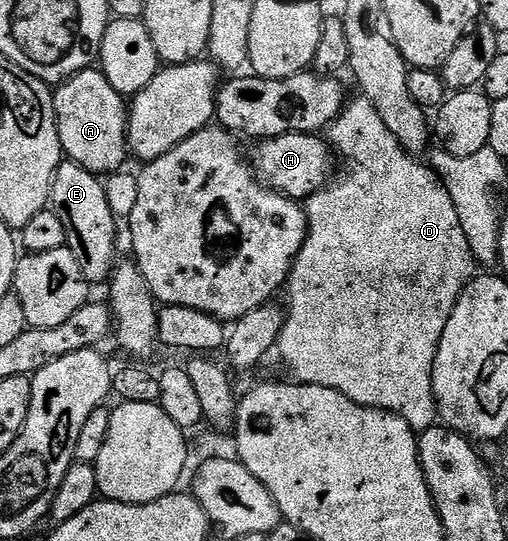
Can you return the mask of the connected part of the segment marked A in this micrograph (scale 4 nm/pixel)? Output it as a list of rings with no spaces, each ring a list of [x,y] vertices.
[[[95,67],[77,72],[68,77],[55,89],[54,110],[56,111],[56,125],[60,135],[60,146],[63,155],[74,161],[78,166],[97,174],[111,174],[125,167],[124,159],[129,159],[128,150],[128,110],[129,105],[125,97],[121,96],[114,86],[104,77],[103,72]]]

